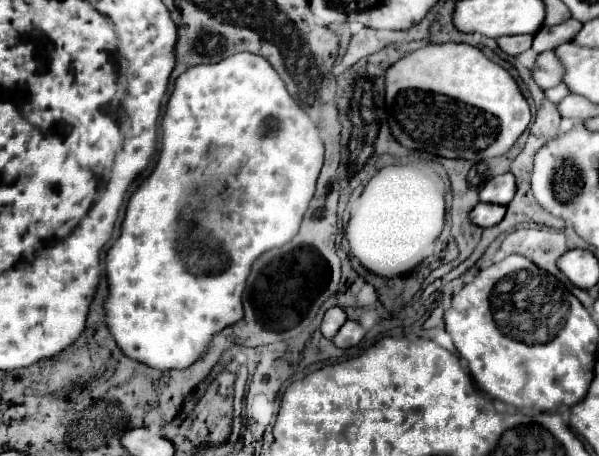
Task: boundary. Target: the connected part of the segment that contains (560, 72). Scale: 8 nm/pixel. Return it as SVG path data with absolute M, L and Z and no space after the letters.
M550 50L550 52L542 52L538 56L532 76L540 88L554 88L564 80L564 72L566 72L564 64L554 54L554 50Z

